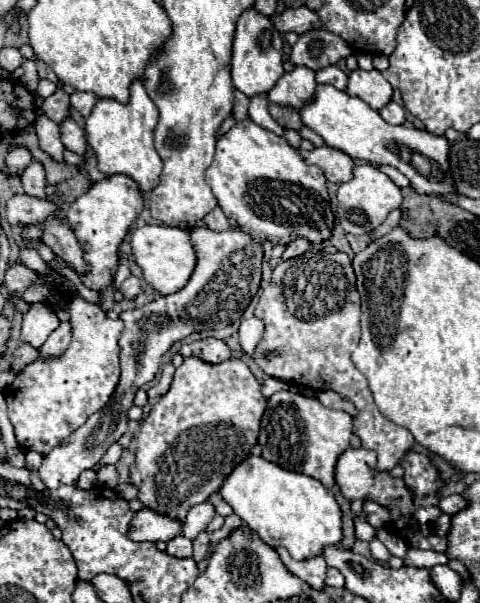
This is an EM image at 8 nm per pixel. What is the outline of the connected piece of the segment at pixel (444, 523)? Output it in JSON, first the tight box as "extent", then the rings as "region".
{"extent":[435,513,451,536],"region":[[[441,513],[435,521],[435,535],[446,536],[451,527],[451,516],[447,513]]]}

